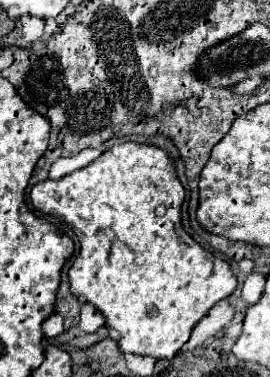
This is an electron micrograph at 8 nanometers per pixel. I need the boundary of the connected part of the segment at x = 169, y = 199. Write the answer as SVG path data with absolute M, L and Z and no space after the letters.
M142 143L114 145L88 167L56 181L36 183L30 191L30 203L36 211L68 221L76 233L80 253L68 271L70 293L82 303L94 305L106 317L106 325L120 333L118 347L122 353L172 359L210 307L236 289L230 265L202 249L183 229L182 201L184 187L176 177L172 159L162 149Z

